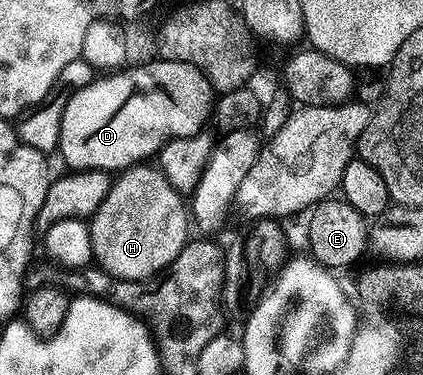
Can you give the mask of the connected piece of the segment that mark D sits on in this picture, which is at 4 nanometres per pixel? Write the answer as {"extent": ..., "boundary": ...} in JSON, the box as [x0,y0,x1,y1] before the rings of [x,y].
{"extent":[58,60,213,172],"boundary":[[[154,60],[140,66],[120,68],[106,76],[96,77],[85,88],[68,97],[61,116],[61,136],[58,157],[68,162],[75,172],[106,170],[122,172],[129,166],[142,163],[158,155],[160,148],[170,138],[193,135],[208,125],[213,114],[213,91],[207,77],[191,64],[173,60]]]}

